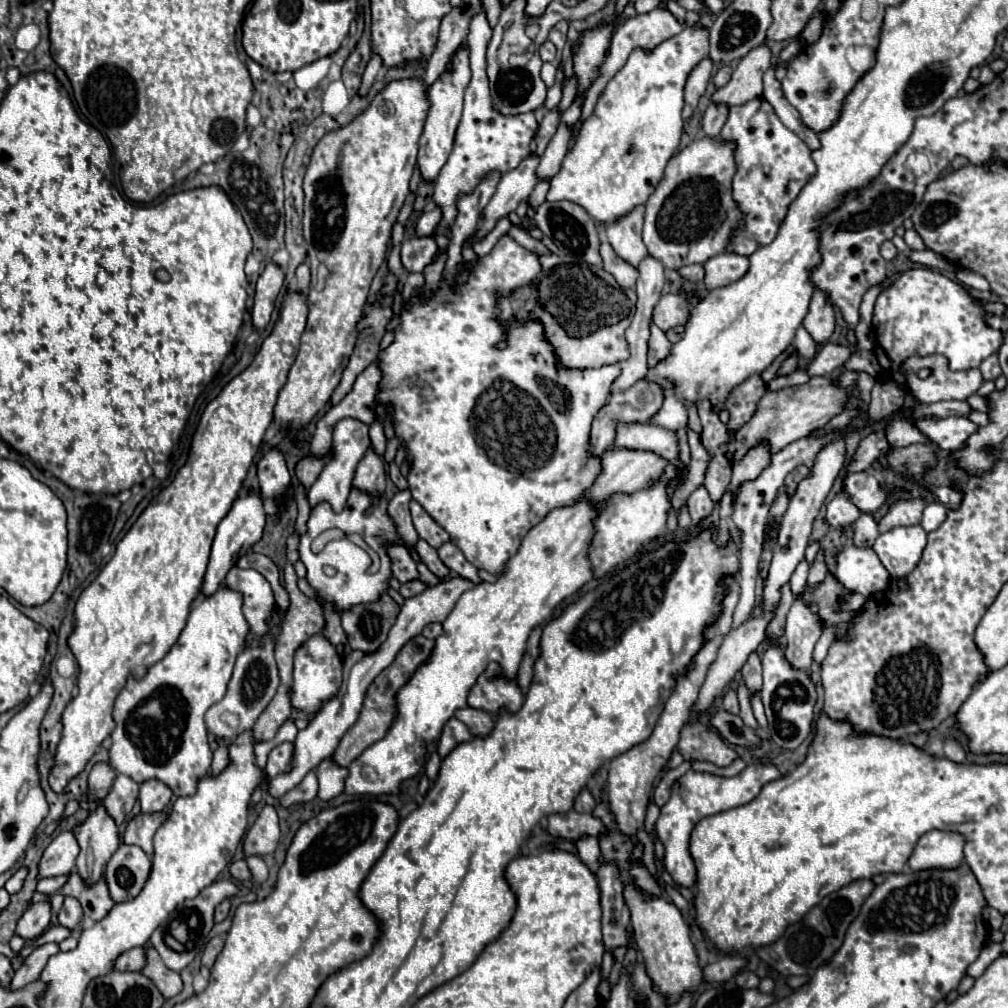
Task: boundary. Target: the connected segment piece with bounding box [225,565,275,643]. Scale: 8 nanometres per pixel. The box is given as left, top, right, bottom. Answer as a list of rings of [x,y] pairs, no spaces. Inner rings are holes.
[[[235,565],[225,577],[225,587],[243,595],[243,613],[249,623],[245,643],[259,643],[259,635],[267,631],[267,615],[275,611],[275,599],[269,581],[255,569],[239,569]]]

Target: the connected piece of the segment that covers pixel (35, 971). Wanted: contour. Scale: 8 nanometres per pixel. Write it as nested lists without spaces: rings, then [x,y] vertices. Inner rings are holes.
[[[45,943],[45,945],[35,947],[33,953],[31,953],[31,955],[23,961],[23,965],[15,971],[15,977],[13,977],[13,981],[11,981],[11,987],[13,987],[13,989],[21,989],[21,987],[25,987],[27,983],[39,979],[41,971],[43,971],[45,965],[47,965],[47,959],[49,959],[51,955],[55,955],[55,953],[59,953],[59,945],[57,945],[57,943]]]

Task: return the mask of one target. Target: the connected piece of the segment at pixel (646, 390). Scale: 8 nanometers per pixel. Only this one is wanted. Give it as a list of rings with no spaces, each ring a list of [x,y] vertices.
[[[645,379],[635,383],[627,391],[613,393],[593,419],[593,425],[591,425],[591,455],[599,457],[615,441],[615,433],[617,433],[615,427],[619,423],[645,423],[645,421],[649,421],[651,415],[655,415],[659,411],[661,403],[663,403],[663,389],[657,383],[649,383]]]

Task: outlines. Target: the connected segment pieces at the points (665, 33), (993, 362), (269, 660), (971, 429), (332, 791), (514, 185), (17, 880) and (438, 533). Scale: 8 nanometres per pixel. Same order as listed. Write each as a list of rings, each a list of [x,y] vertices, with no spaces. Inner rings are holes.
[[[657,7],[657,9],[649,11],[649,13],[643,13],[643,15],[635,15],[635,17],[625,19],[625,23],[623,23],[623,25],[615,31],[615,35],[611,37],[609,55],[607,55],[607,59],[601,63],[601,69],[599,69],[597,81],[589,87],[589,91],[587,91],[587,95],[585,95],[585,101],[583,101],[583,105],[581,105],[581,117],[579,117],[579,121],[575,123],[575,127],[573,127],[573,135],[571,135],[571,139],[569,139],[569,149],[575,145],[575,139],[577,139],[577,133],[579,133],[579,129],[581,129],[581,123],[591,115],[591,111],[593,111],[593,107],[595,107],[595,103],[597,103],[601,91],[603,91],[603,87],[605,87],[605,85],[611,81],[611,77],[623,67],[623,63],[627,61],[629,53],[631,53],[633,49],[637,49],[637,47],[653,49],[653,47],[659,45],[661,41],[665,41],[665,39],[677,35],[681,29],[683,29],[683,25],[681,25],[681,23],[679,23],[679,21],[667,11],[667,9],[663,9],[663,7]]]
[[[997,355],[993,357],[987,357],[983,363],[981,363],[981,375],[985,381],[995,381],[999,375],[1001,375],[1001,367],[999,367],[999,361],[997,361]]]
[[[277,611],[271,615],[269,619],[269,625],[271,625],[271,631],[263,637],[263,647],[245,647],[237,661],[235,661],[235,669],[233,669],[233,675],[227,683],[227,693],[225,697],[215,703],[213,707],[209,707],[209,711],[205,713],[205,725],[207,725],[207,731],[213,733],[217,739],[223,739],[223,737],[235,737],[235,735],[241,735],[243,731],[251,729],[253,723],[257,721],[257,717],[263,713],[263,709],[269,705],[269,701],[273,699],[277,687],[279,687],[279,673],[277,673],[277,663],[275,663],[275,657],[273,657],[273,647],[275,647],[275,639],[281,631],[281,621],[283,621],[283,615]],[[225,713],[233,713],[237,715],[237,725],[231,727],[227,725],[221,717]]]
[[[947,417],[947,419],[921,419],[915,423],[921,433],[929,437],[929,441],[937,443],[941,449],[947,451],[957,451],[967,443],[969,435],[973,435],[979,427],[969,421],[967,417]]]
[[[331,757],[325,759],[323,763],[319,763],[319,767],[317,767],[319,797],[321,799],[337,797],[345,787],[347,775],[349,775],[349,769],[347,767],[335,767],[335,763],[331,763]]]
[[[531,153],[527,159],[523,159],[523,163],[519,163],[519,167],[515,167],[515,171],[507,171],[507,175],[501,177],[495,195],[485,207],[485,217],[479,223],[477,237],[489,233],[495,227],[497,219],[515,211],[521,199],[527,199],[531,195],[533,187],[539,183],[539,177],[535,175],[537,165],[539,157]]]
[[[21,867],[7,883],[5,883],[5,889],[9,891],[9,893],[17,893],[19,889],[21,889],[21,885],[23,885],[23,879],[25,879],[25,875],[27,875],[27,869],[25,867]]]
[[[411,501],[411,515],[413,515],[413,525],[419,533],[421,539],[425,539],[431,547],[441,547],[445,541],[449,541],[447,531],[443,531],[443,527],[439,527],[435,523],[435,519],[431,519],[427,515],[427,511],[423,511],[423,507],[415,501]]]

